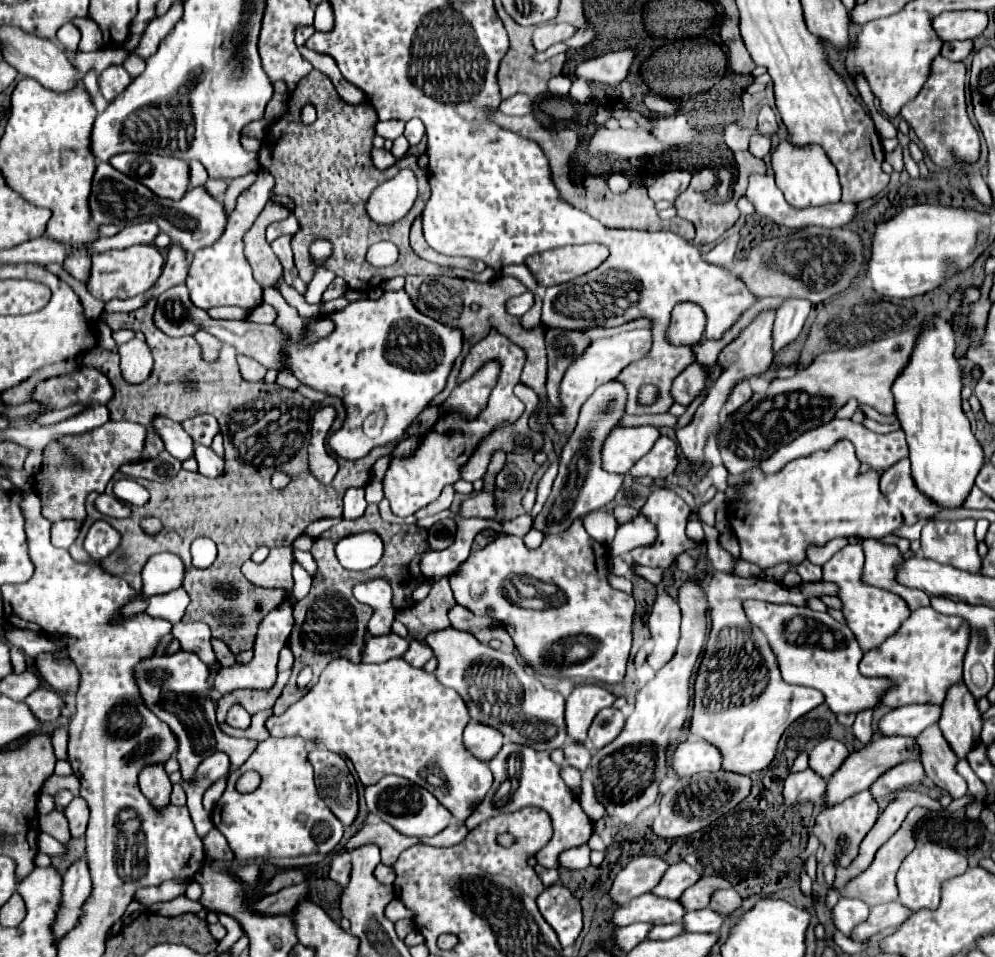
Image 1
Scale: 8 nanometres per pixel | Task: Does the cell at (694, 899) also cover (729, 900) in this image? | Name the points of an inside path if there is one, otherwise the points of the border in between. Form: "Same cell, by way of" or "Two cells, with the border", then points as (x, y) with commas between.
Two cells, with the border (710, 907), (713, 894), (716, 891), (722, 889), (731, 889), (732, 887)

